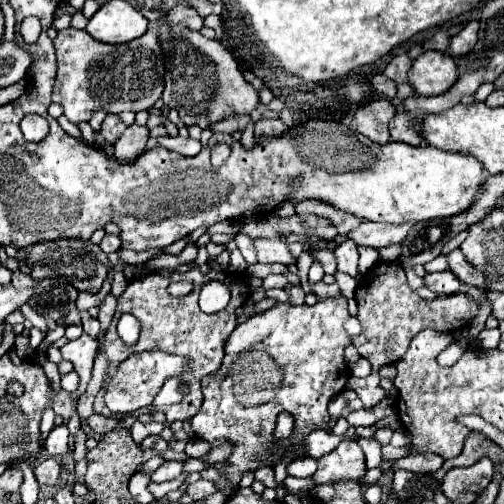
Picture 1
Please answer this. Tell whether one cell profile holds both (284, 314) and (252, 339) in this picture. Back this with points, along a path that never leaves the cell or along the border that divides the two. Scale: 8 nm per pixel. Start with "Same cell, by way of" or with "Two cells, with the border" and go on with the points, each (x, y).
Same cell, by way of (267, 324)

